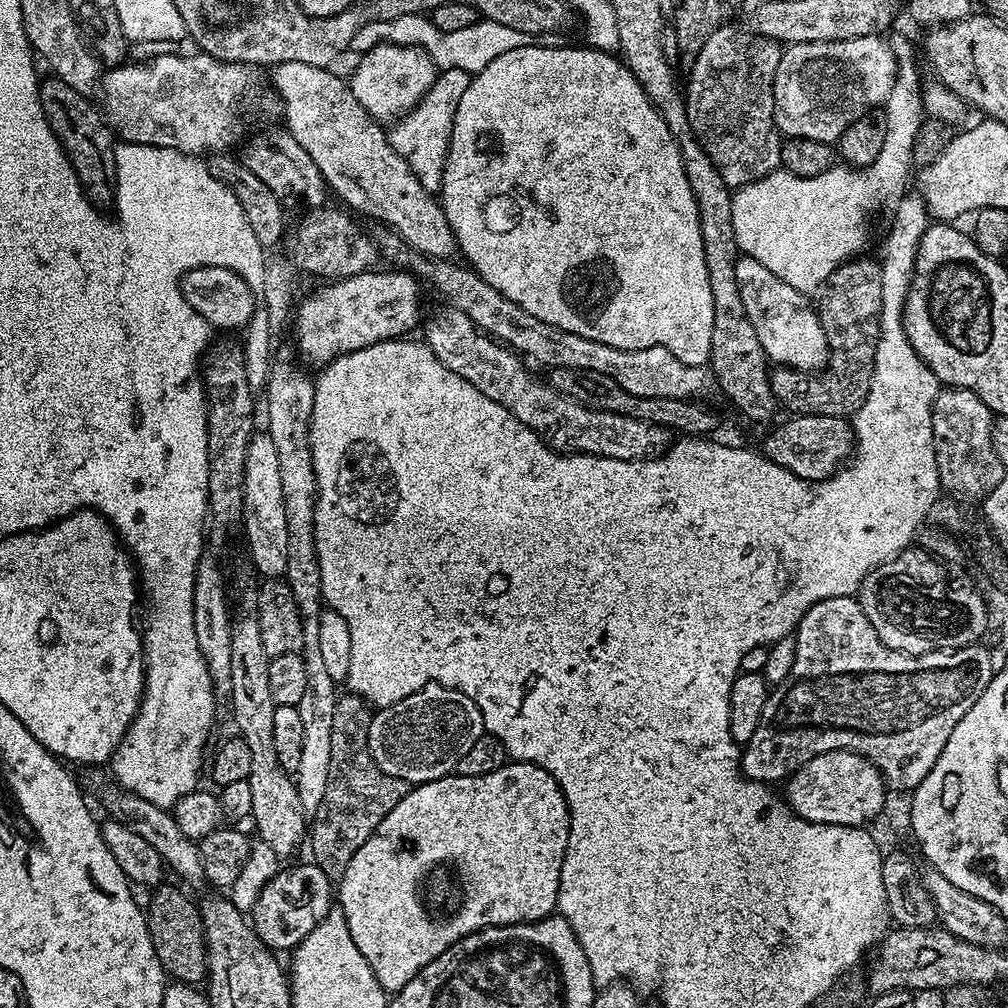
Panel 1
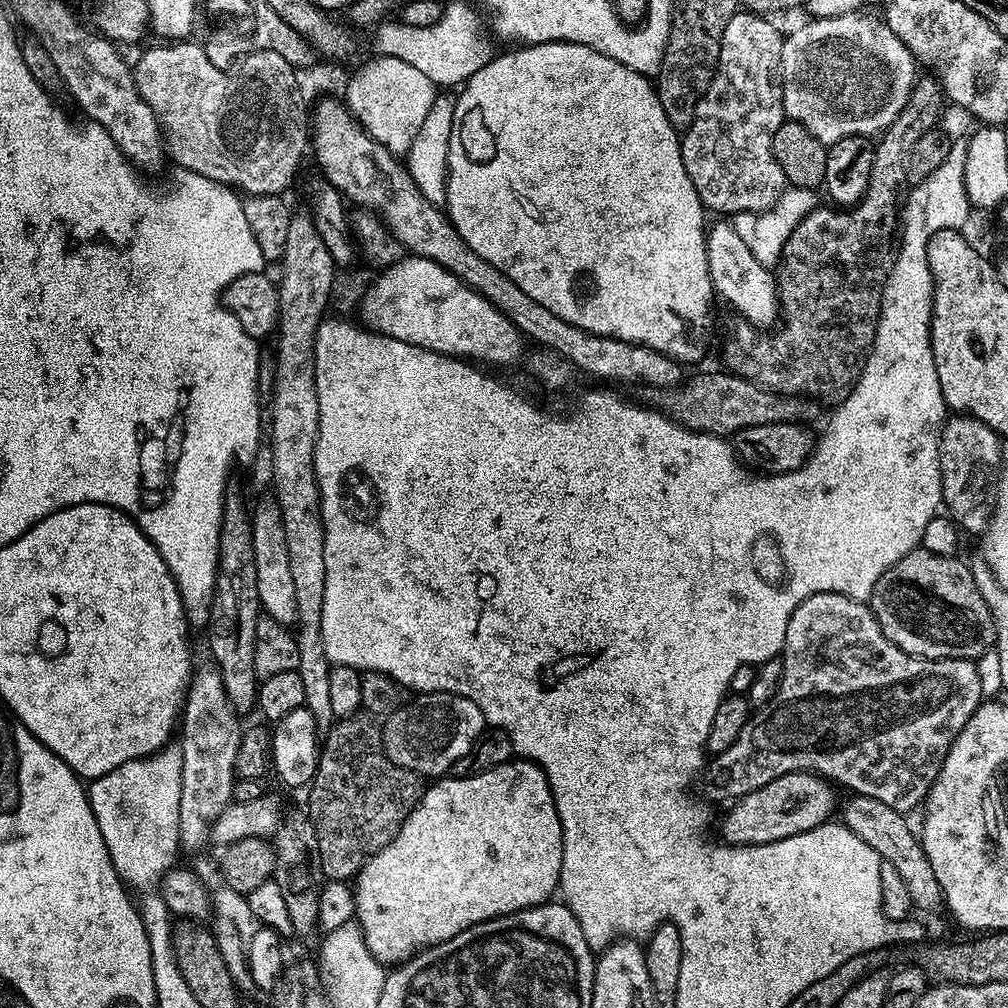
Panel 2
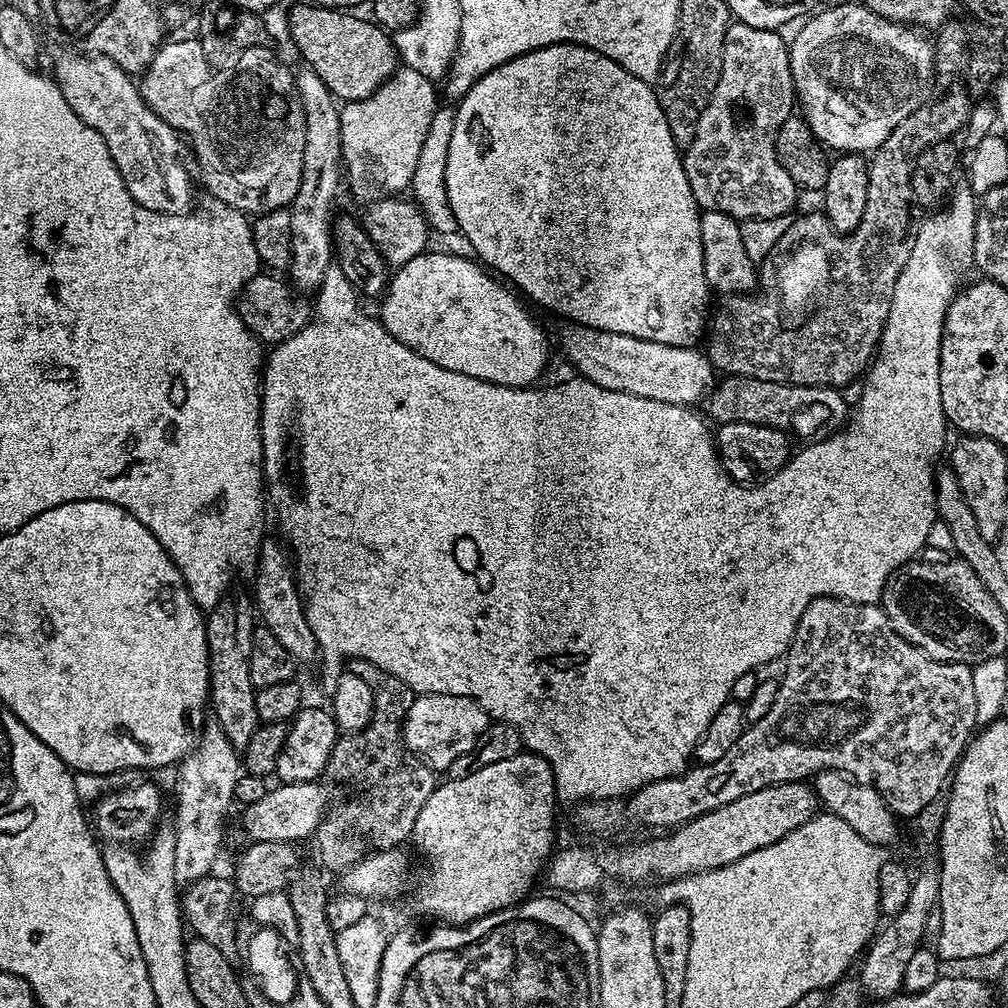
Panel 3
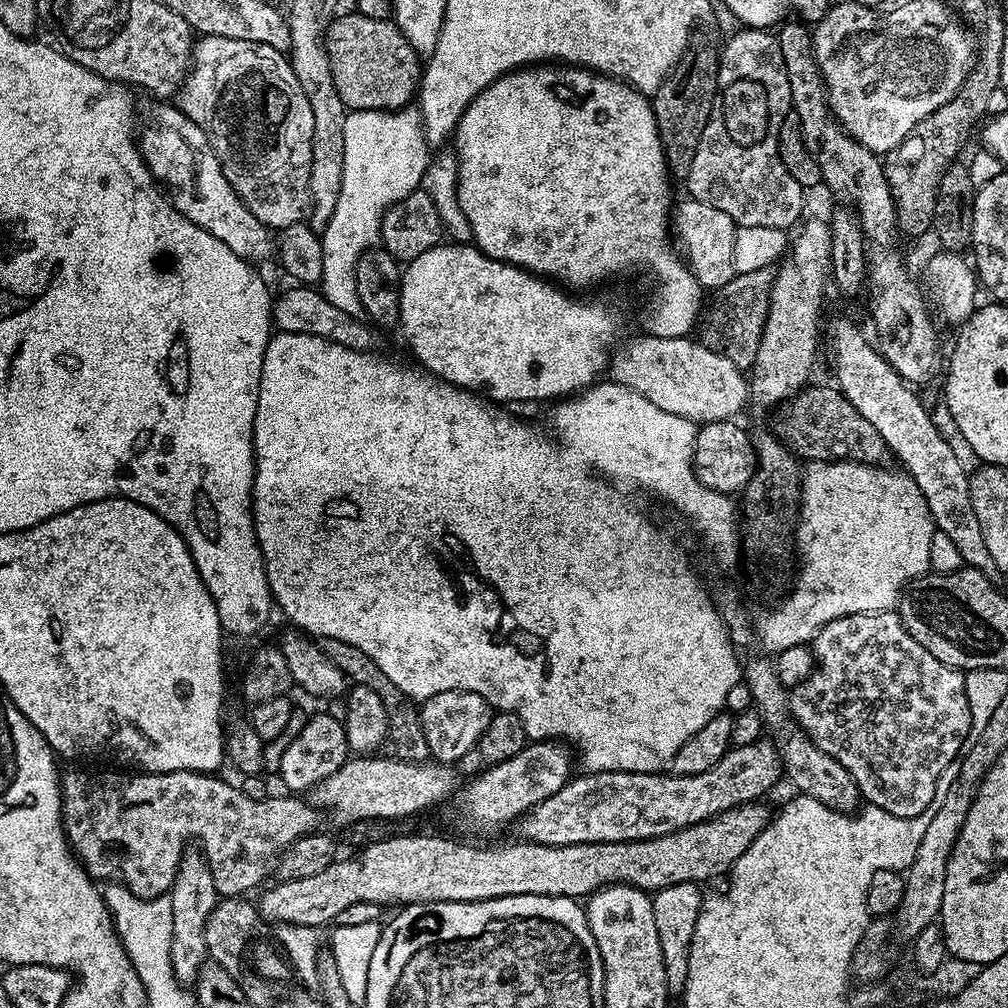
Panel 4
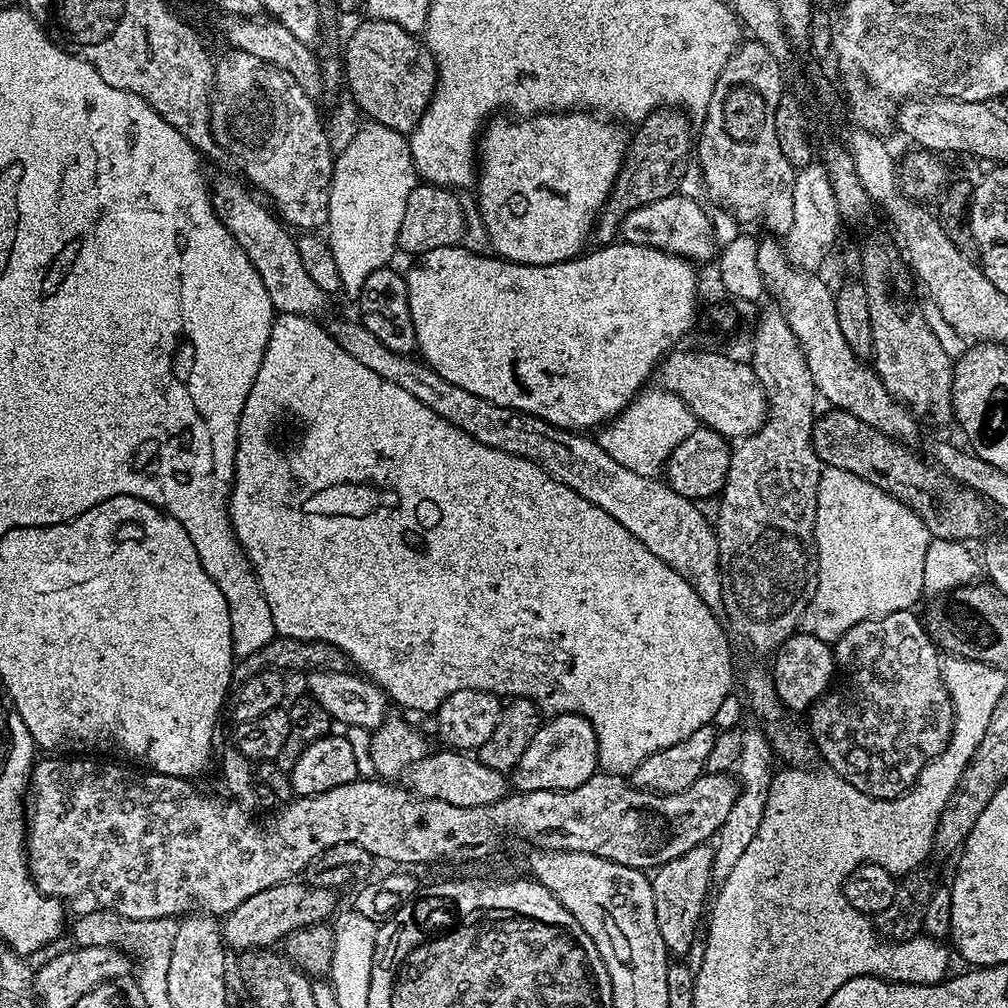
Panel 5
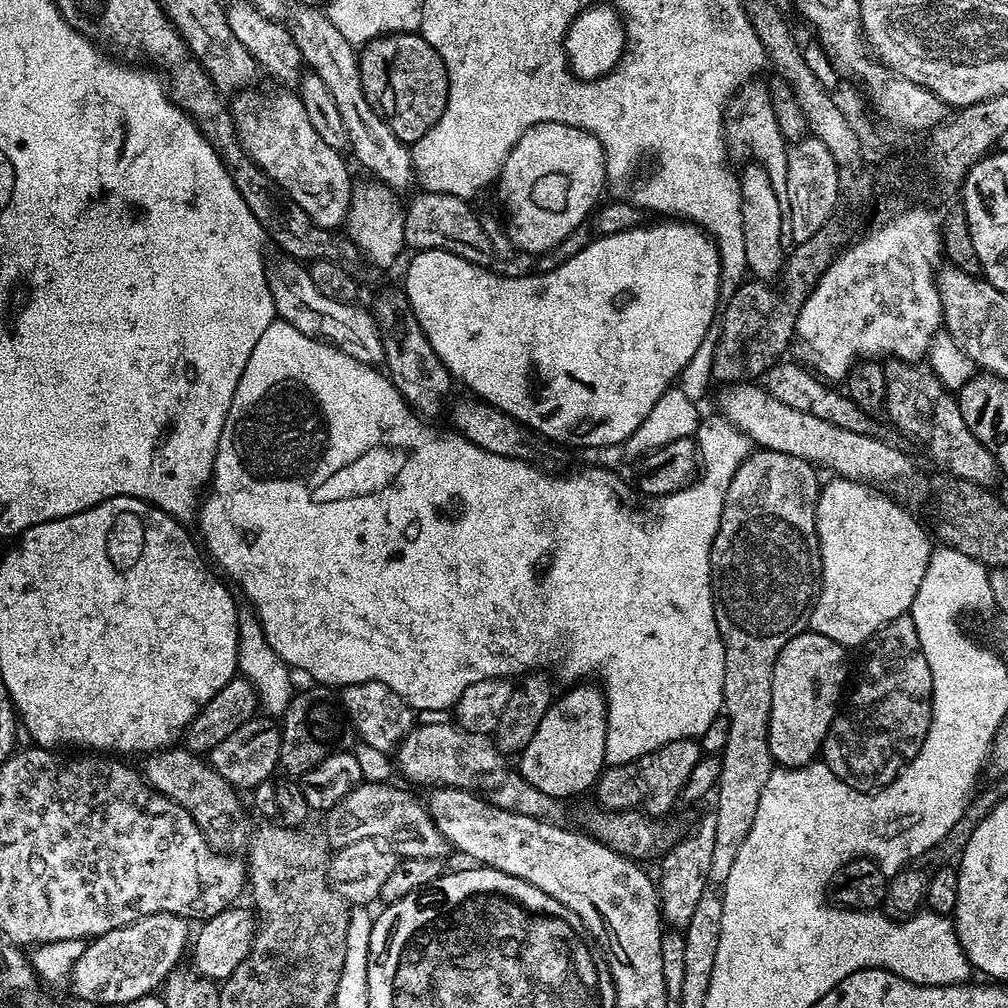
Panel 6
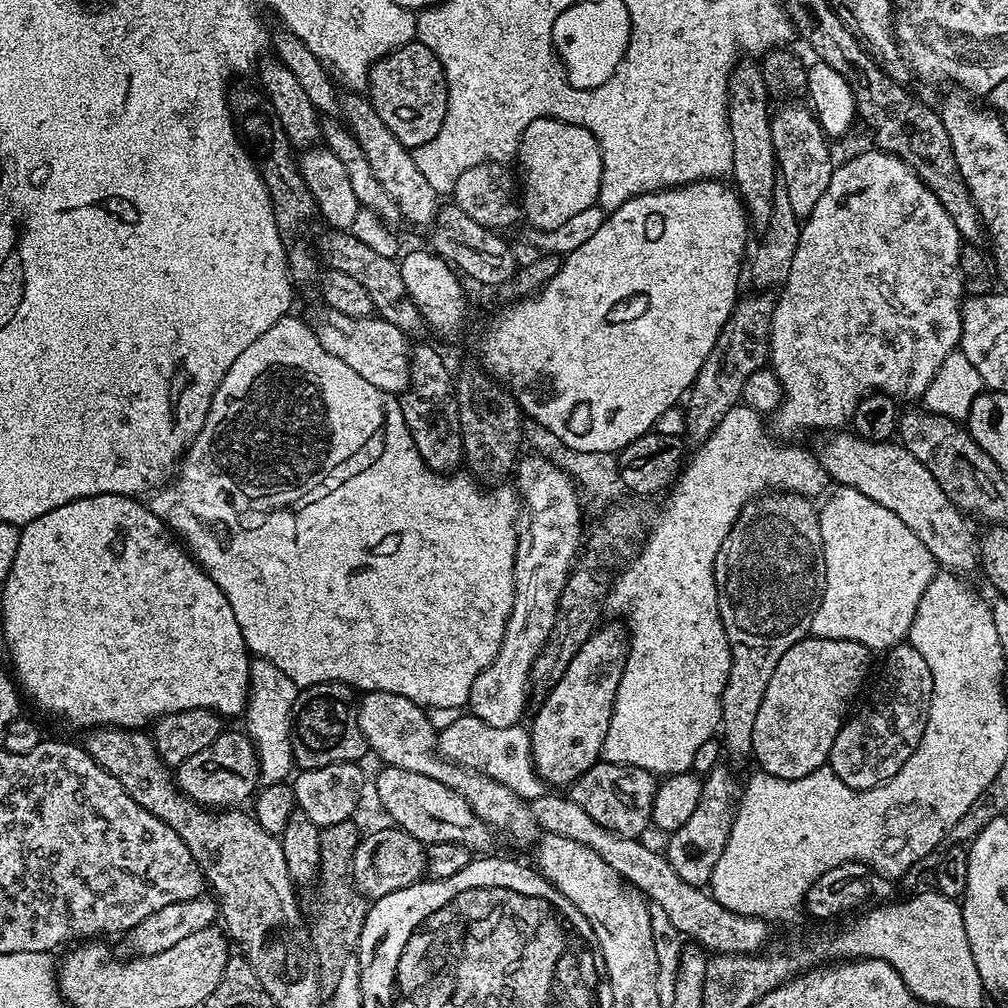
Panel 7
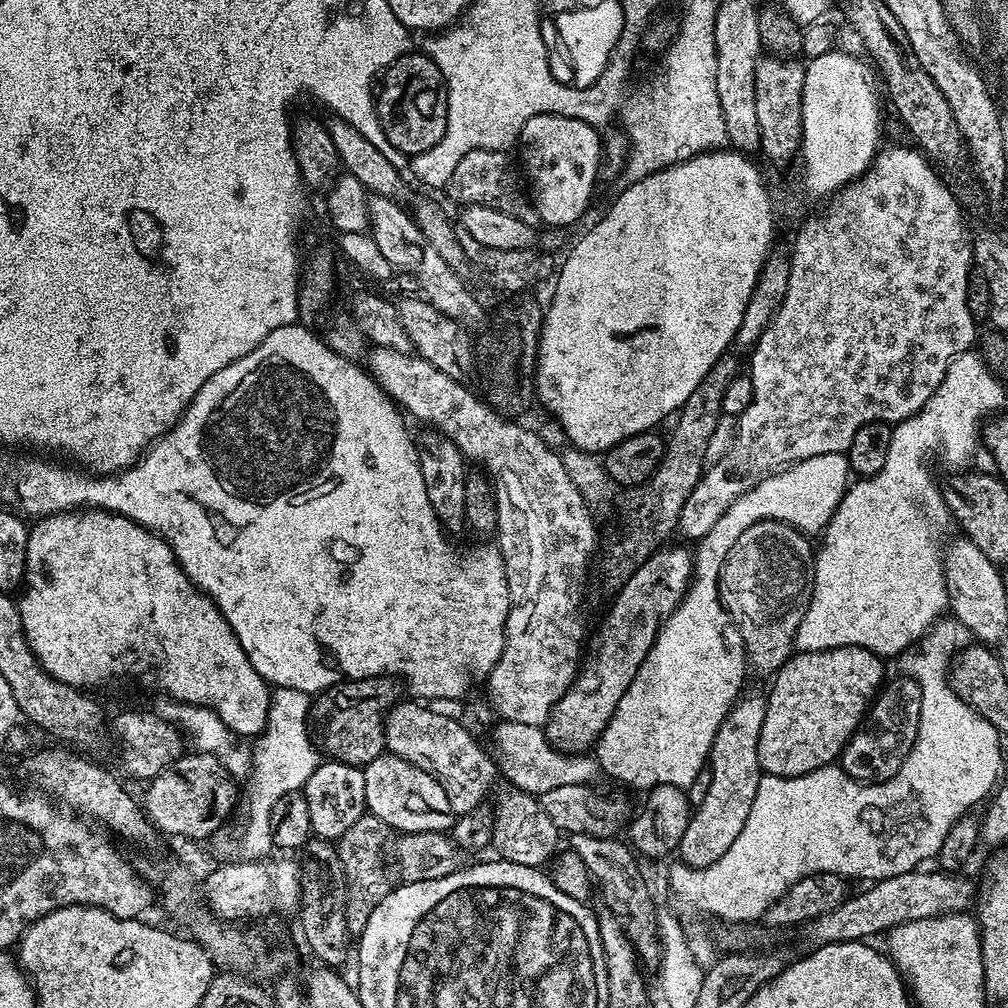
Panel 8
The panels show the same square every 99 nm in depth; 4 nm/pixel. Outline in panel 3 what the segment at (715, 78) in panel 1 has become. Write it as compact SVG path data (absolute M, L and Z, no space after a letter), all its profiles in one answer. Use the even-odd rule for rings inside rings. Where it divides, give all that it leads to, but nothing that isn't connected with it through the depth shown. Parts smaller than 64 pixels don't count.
M732 22L730 24L729 28L726 30L721 76L718 78L717 86L711 94L711 99L705 104L700 114L700 120L696 124L693 140L683 153L684 169L686 170L686 176L690 178L690 188L694 190L697 204L700 205L701 209L708 210L708 208L713 208L714 211L720 212L716 214L723 214L725 217L731 218L737 222L758 220L773 221L777 218L787 217L787 212L791 210L792 203L795 202L796 194L798 194L798 187L795 182L791 180L790 174L779 164L775 150L775 140L779 128L794 112L794 89L792 87L792 75L790 74L790 62L788 61L788 44L780 35L781 33L779 31L759 29L739 22Z

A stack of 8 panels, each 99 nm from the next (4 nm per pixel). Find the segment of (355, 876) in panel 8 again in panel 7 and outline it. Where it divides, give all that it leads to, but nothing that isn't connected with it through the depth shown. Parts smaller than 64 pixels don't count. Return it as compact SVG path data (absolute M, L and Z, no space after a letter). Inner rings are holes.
M355 819L343 820L329 828L320 829L320 893L316 896L312 916L310 912L310 935L316 953L316 966L320 969L320 987L328 994L338 985L346 960L359 949L362 926L370 907L369 897L356 889L350 875L354 850L362 839L362 831L356 823Z

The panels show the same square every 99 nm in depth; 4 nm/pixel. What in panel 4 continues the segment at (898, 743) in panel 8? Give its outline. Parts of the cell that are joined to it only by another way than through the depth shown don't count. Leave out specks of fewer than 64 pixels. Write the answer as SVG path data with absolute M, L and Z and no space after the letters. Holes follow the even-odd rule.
M892 610L859 612L834 618L812 637L810 647L814 661L812 673L798 684L798 690L790 690L794 694L792 714L798 714L796 725L816 743L818 750L830 754L830 758L846 766L861 797L871 807L886 810L898 818L925 815L933 807L942 784L934 776L944 772L942 766L946 766L950 758L959 761L962 749L974 732L972 707L966 698L966 686L963 682L958 683L958 674L950 674L950 666L938 662L926 646L919 644ZM880 624L892 635L892 640L884 637ZM942 716L948 718L948 742L942 742L946 732L934 730Z

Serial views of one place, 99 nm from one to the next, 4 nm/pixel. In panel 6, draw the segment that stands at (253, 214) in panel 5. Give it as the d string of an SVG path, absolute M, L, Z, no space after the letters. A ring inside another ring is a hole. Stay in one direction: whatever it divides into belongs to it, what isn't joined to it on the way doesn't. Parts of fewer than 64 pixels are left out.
M280 258L276 265L268 268L268 285L279 319L302 330L302 334L335 344L338 350L350 354L350 358L358 358L358 362L373 366L383 365L382 337L371 311L367 307L359 308L359 303L356 302L347 304L334 302L334 298L326 298L326 294L322 294L322 290L314 286L307 267L301 261Z

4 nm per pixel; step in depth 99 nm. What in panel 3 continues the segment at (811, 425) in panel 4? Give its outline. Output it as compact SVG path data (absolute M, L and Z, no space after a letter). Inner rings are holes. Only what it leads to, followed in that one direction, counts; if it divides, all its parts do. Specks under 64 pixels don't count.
M730 376L721 379L708 393L706 416L709 421L716 420L717 425L746 422L776 428L793 437L816 438L821 434L835 434L845 427L850 416L850 404L848 408L847 402L844 401L844 394L843 391L832 387L783 384L751 380L745 376Z

